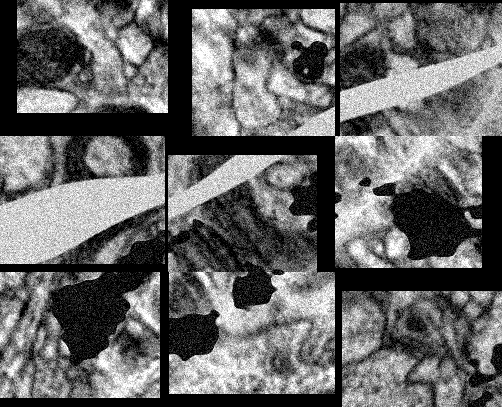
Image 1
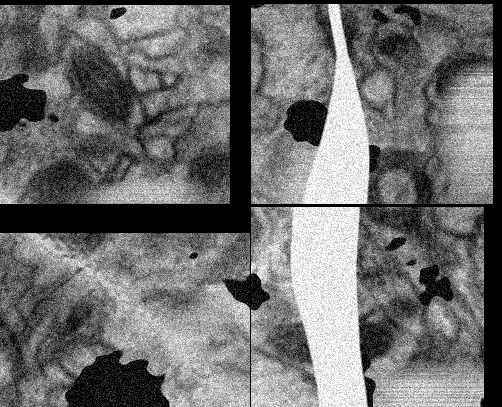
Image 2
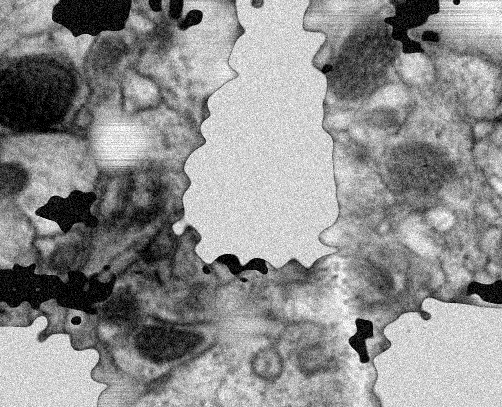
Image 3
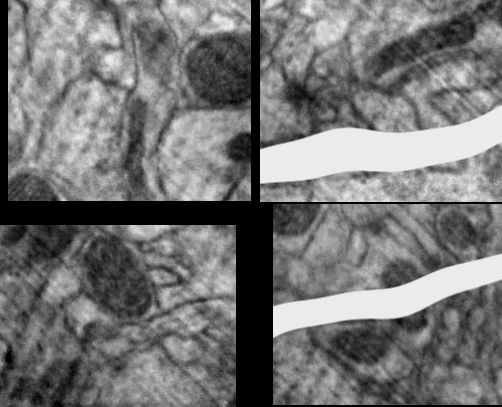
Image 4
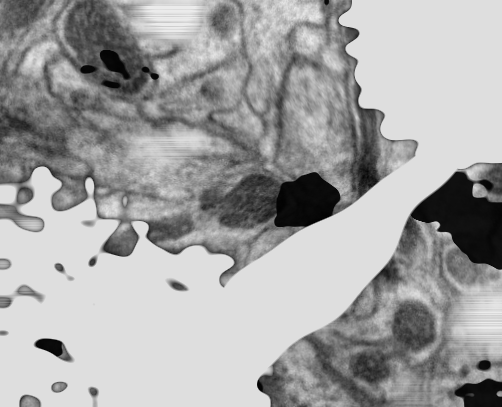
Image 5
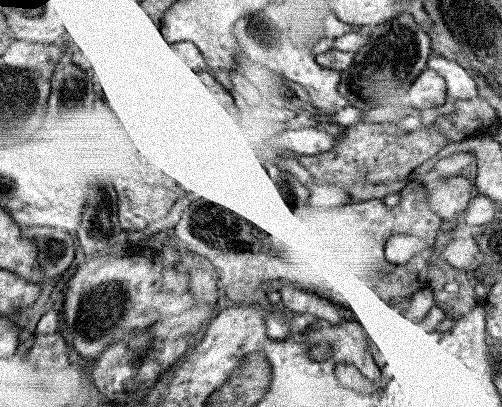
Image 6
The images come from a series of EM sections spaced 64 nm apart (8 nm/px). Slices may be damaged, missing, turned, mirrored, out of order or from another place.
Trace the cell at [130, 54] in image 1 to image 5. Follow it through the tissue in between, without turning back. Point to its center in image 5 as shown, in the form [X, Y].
[305, 42]

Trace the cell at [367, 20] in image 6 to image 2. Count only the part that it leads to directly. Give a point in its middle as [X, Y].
[137, 15]

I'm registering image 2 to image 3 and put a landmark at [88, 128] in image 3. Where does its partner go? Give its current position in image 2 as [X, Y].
[431, 128]

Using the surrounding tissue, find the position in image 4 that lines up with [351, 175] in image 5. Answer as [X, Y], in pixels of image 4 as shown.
[116, 173]

